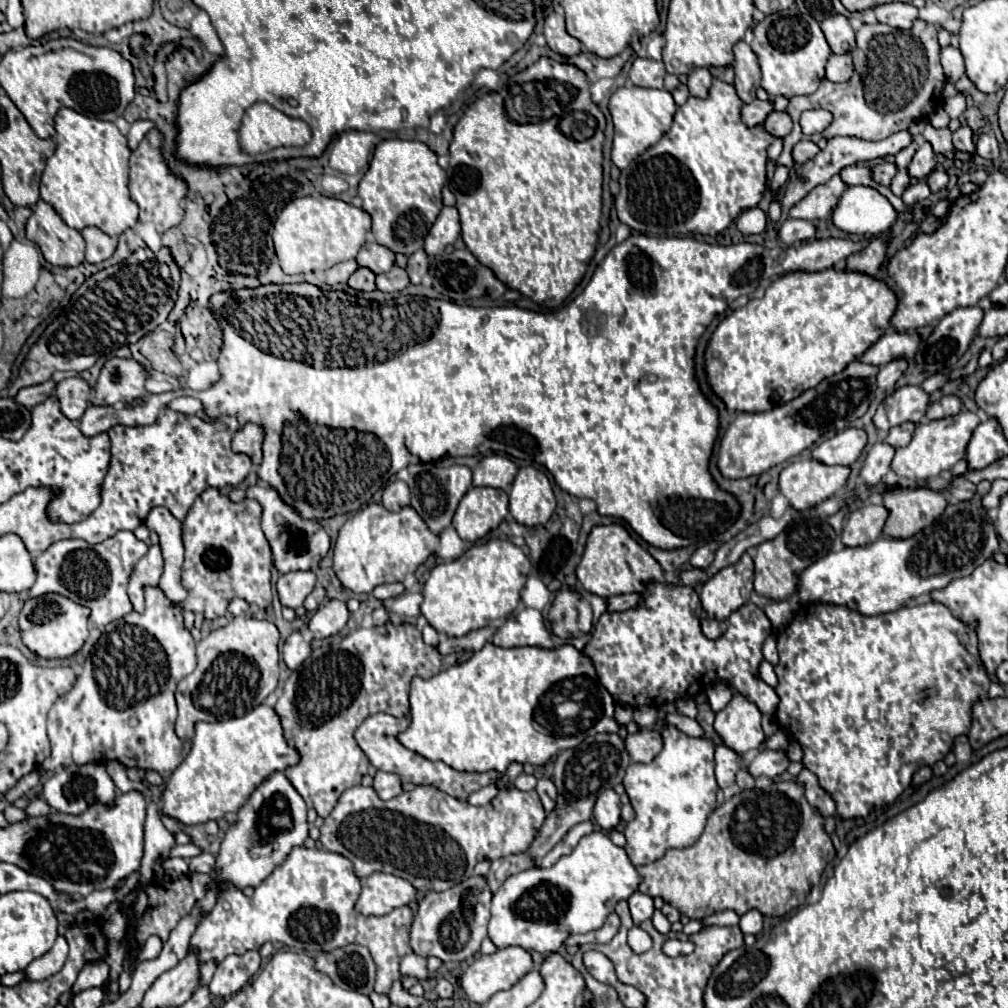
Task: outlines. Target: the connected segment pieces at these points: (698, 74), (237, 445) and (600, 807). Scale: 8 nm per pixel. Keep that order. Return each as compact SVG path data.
M694 69L690 75L688 75L688 91L692 97L708 97L708 89L712 85L712 73L708 69Z
M246 423L234 433L232 451L246 453L252 459L254 467L258 467L262 461L262 429L254 423Z
M606 789L600 793L594 805L594 819L604 831L614 831L620 823L620 797L614 789Z

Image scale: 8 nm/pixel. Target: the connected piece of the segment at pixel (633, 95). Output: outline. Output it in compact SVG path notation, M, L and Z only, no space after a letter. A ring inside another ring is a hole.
M620 87L612 93L608 103L612 123L614 123L614 141L612 141L612 163L618 169L624 169L640 153L652 147L660 137L670 129L676 103L666 89L644 89L644 87Z

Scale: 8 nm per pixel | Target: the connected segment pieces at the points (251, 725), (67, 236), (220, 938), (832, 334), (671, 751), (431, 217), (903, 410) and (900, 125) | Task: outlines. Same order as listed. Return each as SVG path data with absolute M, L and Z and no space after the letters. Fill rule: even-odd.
M260 705L254 711L246 713L244 717L228 719L228 721L200 721L195 725L190 755L174 769L172 777L168 779L168 785L164 789L162 813L182 821L184 825L198 825L198 823L206 823L210 819L218 821L226 813L238 811L248 801L252 791L264 779L268 779L274 771L284 771L286 767L292 767L298 761L300 761L300 753L296 753L296 749L292 749L284 741L284 731L282 731L280 719L276 717L276 711L272 707Z
M42 199L32 207L32 215L26 223L26 237L40 247L50 265L76 267L84 261L82 235L68 227Z
M296 847L256 889L252 897L246 897L234 887L226 887L214 909L202 919L192 935L190 947L198 947L200 961L216 959L218 963L230 953L242 955L250 949L260 949L266 941L282 943L296 951L328 951L332 947L344 947L358 943L370 949L376 963L376 993L388 993L392 983L402 975L398 971L400 959L412 953L408 945L412 909L398 907L382 917L368 917L354 909L360 895L360 879L354 873L354 865L340 853L326 849Z
M848 269L786 273L766 289L764 297L752 299L720 321L706 349L708 383L732 411L770 411L772 407L796 399L806 389L816 387L822 379L840 373L848 363L862 357L862 353L890 329L896 303L894 291L882 279L868 277L866 273Z
M672 725L664 727L662 737L664 749L652 763L632 763L624 777L624 789L636 811L634 821L624 831L628 841L626 853L634 867L658 861L668 849L694 845L716 807L714 741L708 737L688 737Z
M386 139L376 145L366 175L360 181L358 195L362 209L372 217L372 233L378 245L410 257L424 243L424 237L436 221L442 205L442 187L446 173L436 163L436 153L420 141Z
M916 385L900 387L880 403L874 415L874 425L882 431L888 431L890 427L896 427L906 421L920 423L924 421L928 403L930 395L922 387Z
M916 19L910 31L892 29L884 23L862 25L856 33L856 49L852 51L854 75L850 81L832 83L824 79L816 93L808 97L792 97L786 113L792 117L792 133L784 137L784 149L776 159L776 165L794 169L792 147L804 139L798 119L806 109L828 109L834 115L832 125L820 133L824 139L832 137L858 137L864 141L882 141L896 131L908 129L912 121L928 119L936 109L944 105L942 87L946 83L940 65L940 45L936 39L936 27Z

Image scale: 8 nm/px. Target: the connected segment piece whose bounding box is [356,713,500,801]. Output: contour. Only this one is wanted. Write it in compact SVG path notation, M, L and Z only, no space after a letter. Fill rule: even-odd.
M376 713L370 715L368 719L362 721L362 725L356 729L356 741L362 747L362 751L366 753L366 757L370 759L370 763L380 769L380 771L388 771L388 773L396 773L400 777L402 783L414 783L414 785L432 785L436 789L440 789L442 793L448 793L450 797L456 797L458 801L466 801L468 795L480 787L486 785L494 785L494 781L500 777L500 773L496 771L488 771L488 773L464 773L464 771L456 771L452 767L448 767L442 761L428 761L426 757L406 749L396 733L402 733L404 729L408 729L408 719L406 717L392 717L388 713Z

